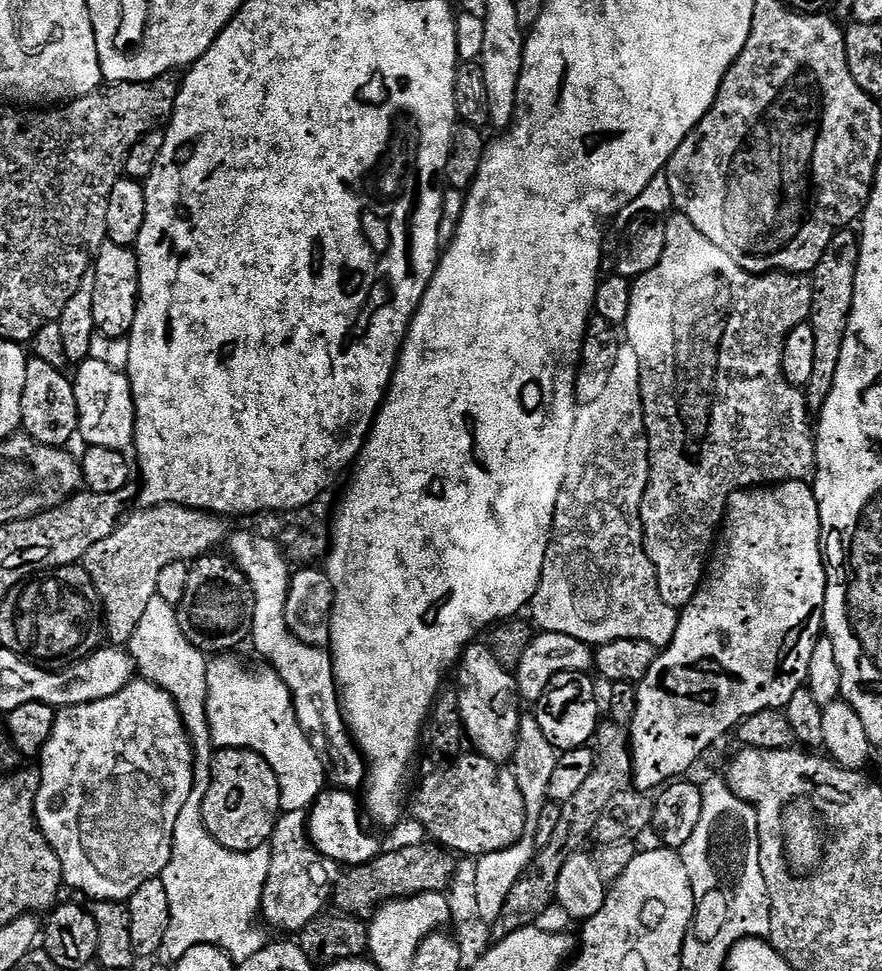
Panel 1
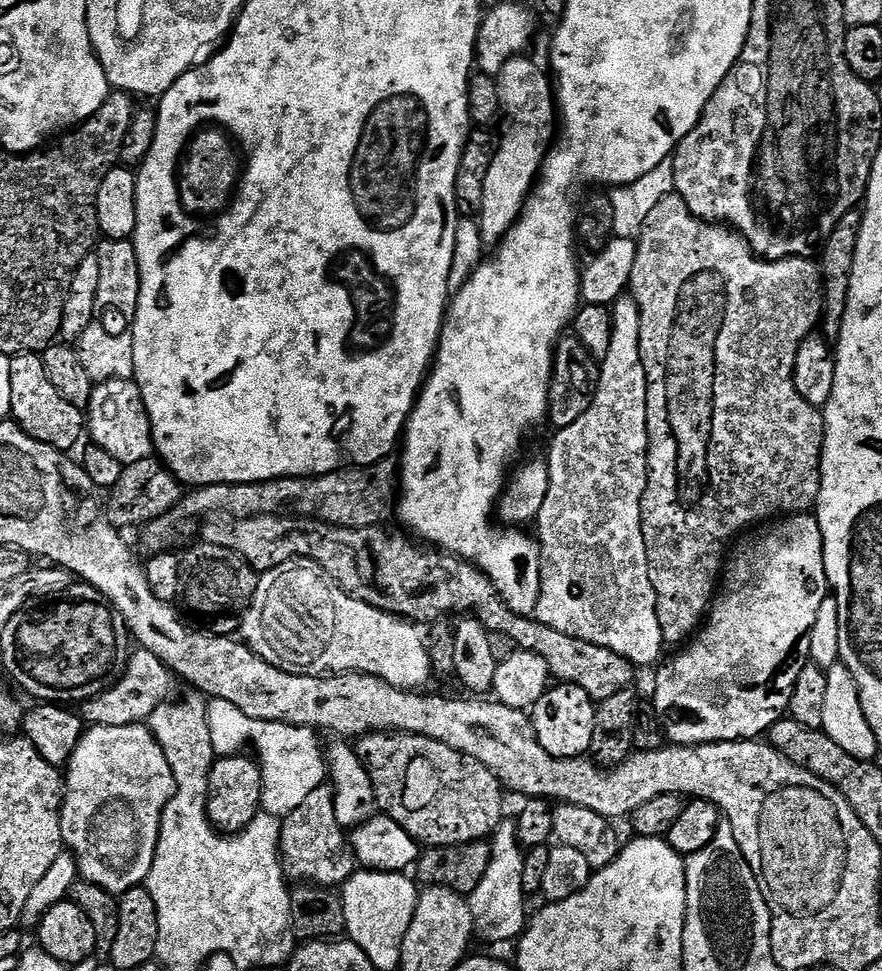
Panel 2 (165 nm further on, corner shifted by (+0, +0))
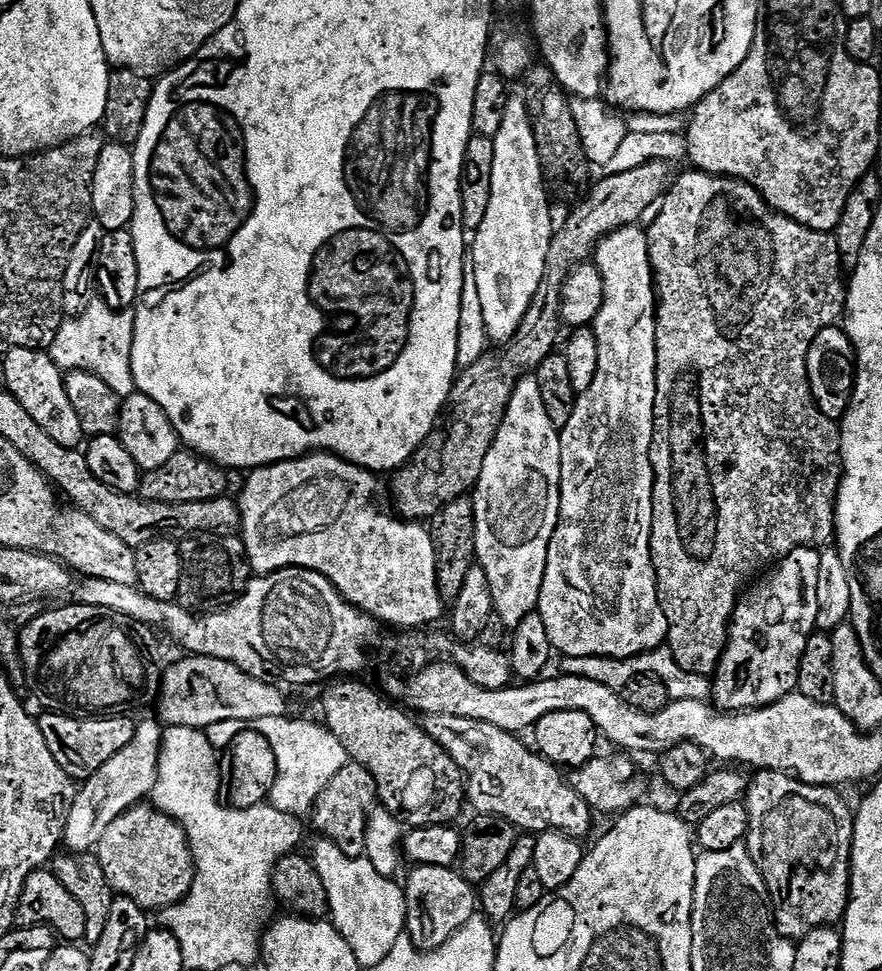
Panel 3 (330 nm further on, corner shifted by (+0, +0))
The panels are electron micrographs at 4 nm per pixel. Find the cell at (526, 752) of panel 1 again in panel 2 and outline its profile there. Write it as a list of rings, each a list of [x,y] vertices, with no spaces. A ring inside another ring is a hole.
[[[505,818],[500,821],[490,838],[491,856],[489,869],[485,877],[478,882],[478,887],[469,893],[468,904],[473,916],[474,934],[494,944],[515,941],[527,927],[526,899],[522,886],[522,873],[525,869],[525,851],[517,836],[515,819]]]

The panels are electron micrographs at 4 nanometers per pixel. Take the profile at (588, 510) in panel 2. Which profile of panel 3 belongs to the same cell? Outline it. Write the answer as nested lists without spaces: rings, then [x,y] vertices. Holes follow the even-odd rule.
[[[633,226],[630,228],[620,228],[616,232],[611,232],[607,238],[600,241],[597,248],[594,249],[594,263],[596,268],[602,274],[604,279],[604,301],[602,310],[598,310],[594,321],[594,329],[598,342],[598,370],[594,375],[594,382],[584,393],[577,395],[574,414],[570,414],[570,422],[560,429],[560,445],[562,446],[562,482],[560,483],[560,513],[558,514],[558,526],[554,530],[554,538],[550,538],[550,550],[546,558],[546,574],[542,578],[542,590],[540,591],[540,602],[538,605],[538,614],[546,626],[548,642],[561,657],[566,656],[598,656],[601,658],[611,658],[613,660],[626,660],[645,654],[652,654],[657,651],[656,647],[663,645],[668,639],[668,619],[664,613],[664,608],[660,604],[660,595],[656,589],[656,571],[652,565],[652,515],[654,514],[654,470],[652,469],[652,439],[654,438],[654,426],[656,425],[656,305],[658,297],[656,295],[656,282],[652,275],[652,263],[648,257],[648,234],[643,227]]]

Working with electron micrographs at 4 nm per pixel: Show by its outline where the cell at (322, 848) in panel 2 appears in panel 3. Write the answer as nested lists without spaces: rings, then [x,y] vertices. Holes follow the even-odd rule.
[[[346,762],[342,770],[338,770],[338,774],[330,778],[330,782],[326,782],[326,790],[318,794],[310,819],[313,826],[320,831],[319,835],[334,842],[334,846],[338,846],[342,854],[360,858],[364,856],[368,815],[377,804],[376,783],[372,775],[361,764]]]

